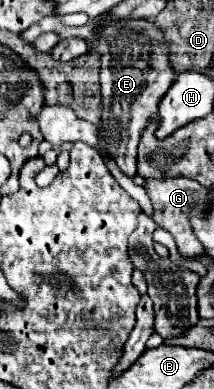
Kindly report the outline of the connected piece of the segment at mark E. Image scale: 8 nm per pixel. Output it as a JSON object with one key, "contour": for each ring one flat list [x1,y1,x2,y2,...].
{"contour":[[56,16,42,18,38,24,30,26,20,34,24,42,34,42,42,32,58,32,60,40,84,38,100,54,100,82,102,82,102,124,100,138,102,146,114,154,118,168,128,176,136,176,136,152,140,136,148,122,158,112,158,102,172,86,176,74,168,64,168,46,164,44,164,34,150,20,128,20,128,22,106,22,94,34,94,20,86,26,66,26]]}

